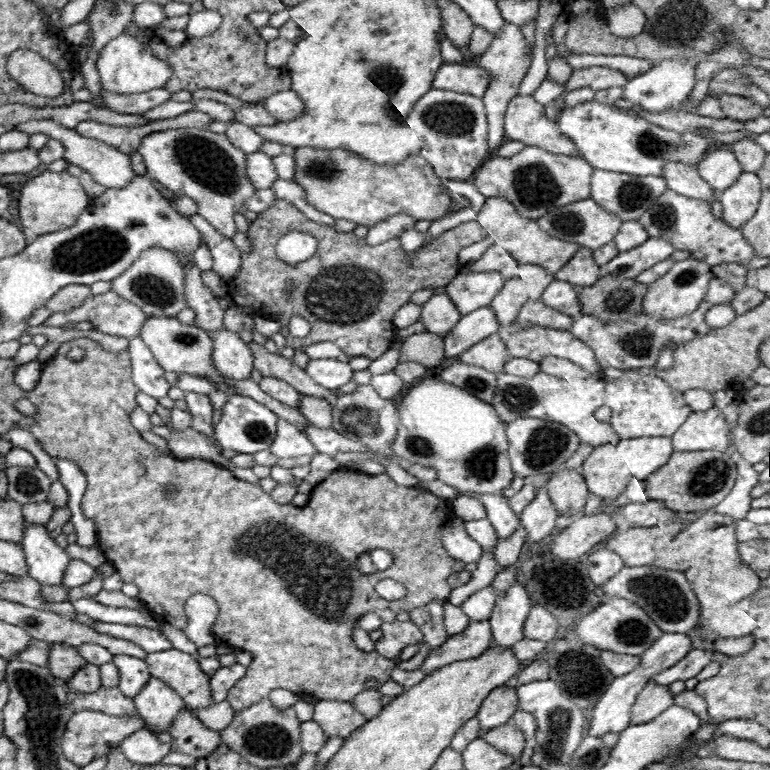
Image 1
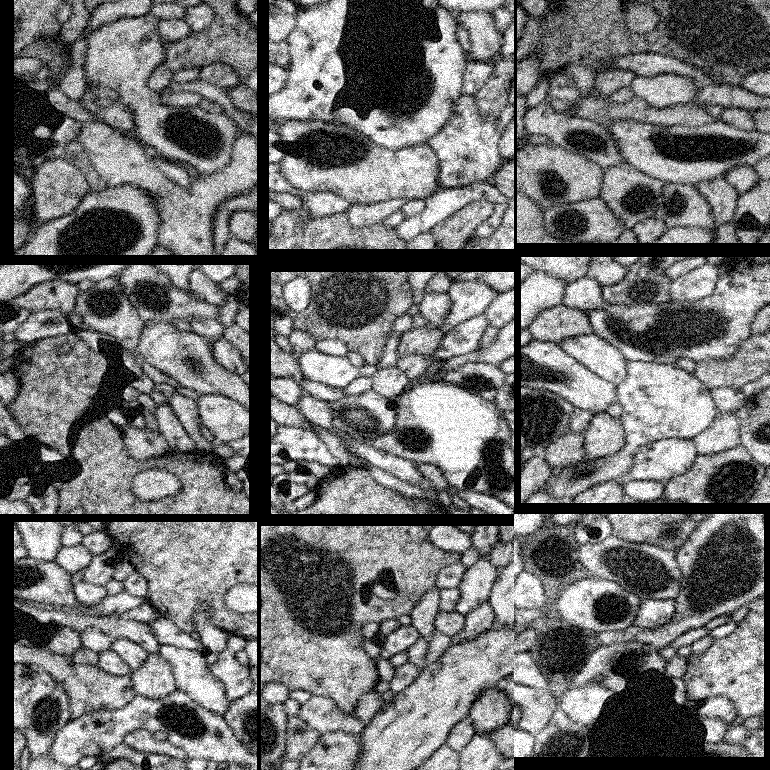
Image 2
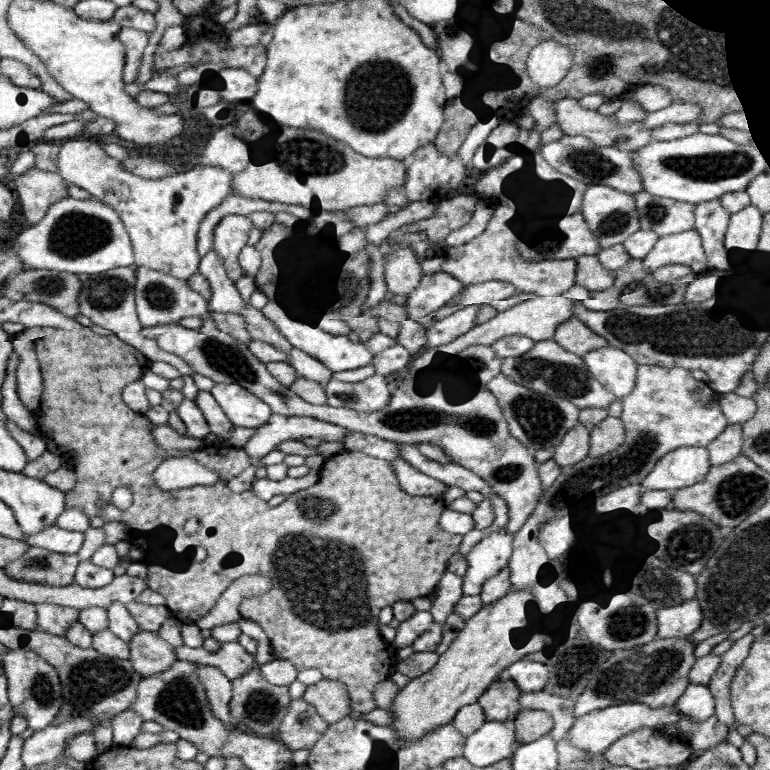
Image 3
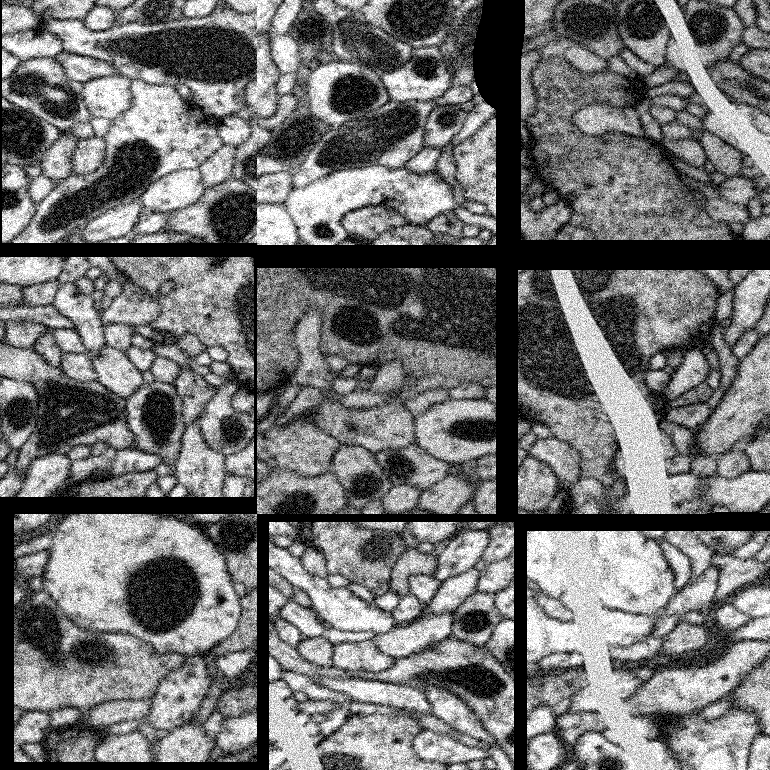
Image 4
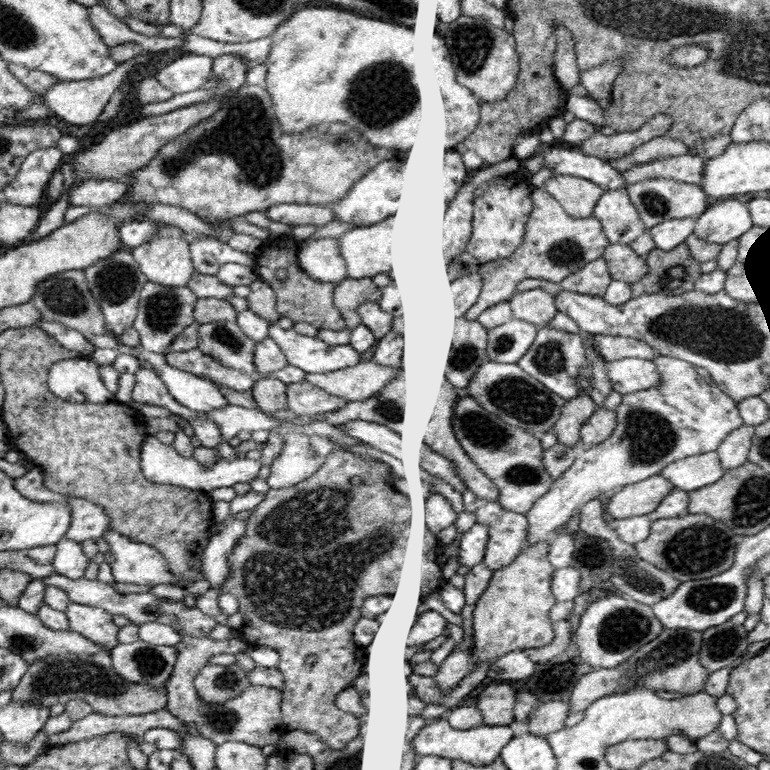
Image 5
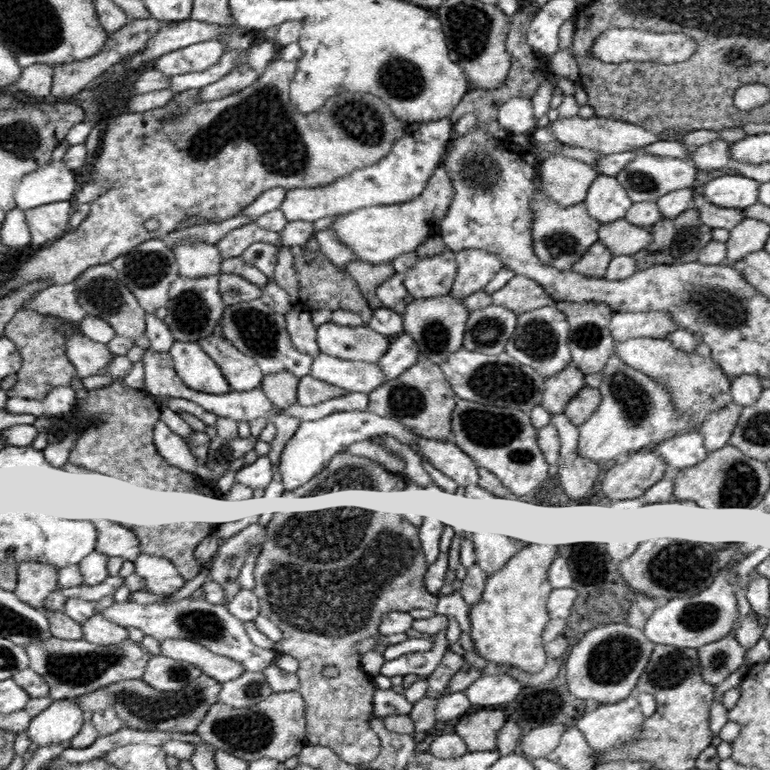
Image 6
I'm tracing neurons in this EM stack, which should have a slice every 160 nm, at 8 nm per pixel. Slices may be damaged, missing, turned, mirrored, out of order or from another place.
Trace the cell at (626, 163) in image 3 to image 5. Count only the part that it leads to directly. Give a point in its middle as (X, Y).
(690, 168)

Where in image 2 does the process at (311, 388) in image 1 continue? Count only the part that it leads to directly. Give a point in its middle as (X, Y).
(283, 364)

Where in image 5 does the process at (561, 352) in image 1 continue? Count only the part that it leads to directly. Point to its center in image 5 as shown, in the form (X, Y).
(627, 375)

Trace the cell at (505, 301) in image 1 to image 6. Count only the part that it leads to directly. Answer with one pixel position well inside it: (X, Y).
(522, 295)

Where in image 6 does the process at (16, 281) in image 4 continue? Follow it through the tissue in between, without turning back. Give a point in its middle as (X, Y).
(20, 529)

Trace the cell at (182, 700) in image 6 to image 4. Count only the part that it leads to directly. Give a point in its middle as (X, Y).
(70, 413)

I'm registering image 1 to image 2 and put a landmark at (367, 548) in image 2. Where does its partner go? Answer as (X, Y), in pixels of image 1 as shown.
(373, 548)

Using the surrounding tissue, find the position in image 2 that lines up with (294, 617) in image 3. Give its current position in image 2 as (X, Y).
(285, 631)

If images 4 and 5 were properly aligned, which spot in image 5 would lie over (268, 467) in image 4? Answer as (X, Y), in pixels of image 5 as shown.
(540, 209)

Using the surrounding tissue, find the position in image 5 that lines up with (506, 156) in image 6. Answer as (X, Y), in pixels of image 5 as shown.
(517, 174)

